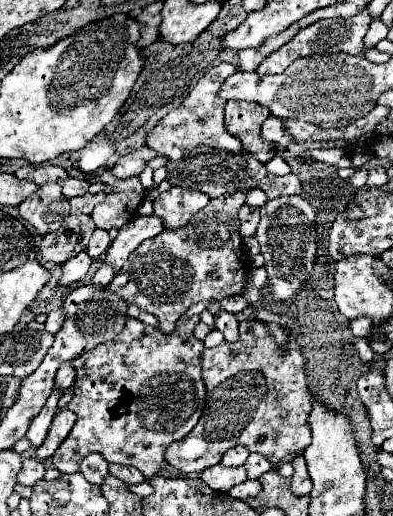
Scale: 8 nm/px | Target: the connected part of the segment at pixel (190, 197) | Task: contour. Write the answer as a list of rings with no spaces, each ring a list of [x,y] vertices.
[[[170,188],[168,192],[160,194],[154,202],[154,216],[158,216],[168,230],[182,228],[190,222],[190,218],[204,208],[210,198],[198,190],[186,188]]]

